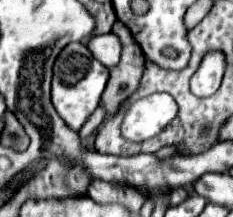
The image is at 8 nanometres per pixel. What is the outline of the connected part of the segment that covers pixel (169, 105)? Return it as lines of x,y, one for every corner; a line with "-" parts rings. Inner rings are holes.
152,94
134,102
124,118
122,134
128,140
142,142
156,136
176,116
176,102
168,94

